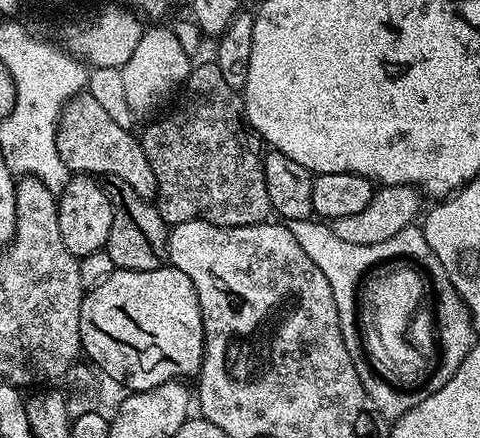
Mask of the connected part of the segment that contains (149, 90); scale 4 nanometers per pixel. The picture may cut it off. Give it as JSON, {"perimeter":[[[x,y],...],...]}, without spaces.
{"perimeter":[[[154,24],[151,28],[143,29],[140,36],[140,44],[136,44],[136,52],[132,52],[132,60],[124,64],[121,68],[124,76],[124,96],[128,98],[128,108],[132,108],[135,116],[150,114],[157,106],[162,106],[170,98],[170,93],[177,91],[185,83],[192,69],[190,54],[186,51],[186,46],[170,30],[165,30],[162,24]]]}

